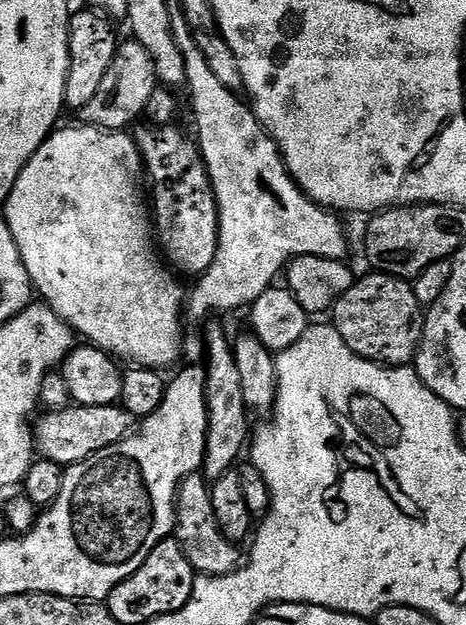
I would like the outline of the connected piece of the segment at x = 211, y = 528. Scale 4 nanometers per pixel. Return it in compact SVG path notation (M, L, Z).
M194 474L182 482L177 489L177 523L175 525L175 539L181 543L183 554L187 554L187 562L191 562L194 572L202 576L226 576L236 572L242 563L243 556L237 553L238 545L229 540L223 530L219 530L219 522L215 522L215 506L211 506L211 484L204 475Z

